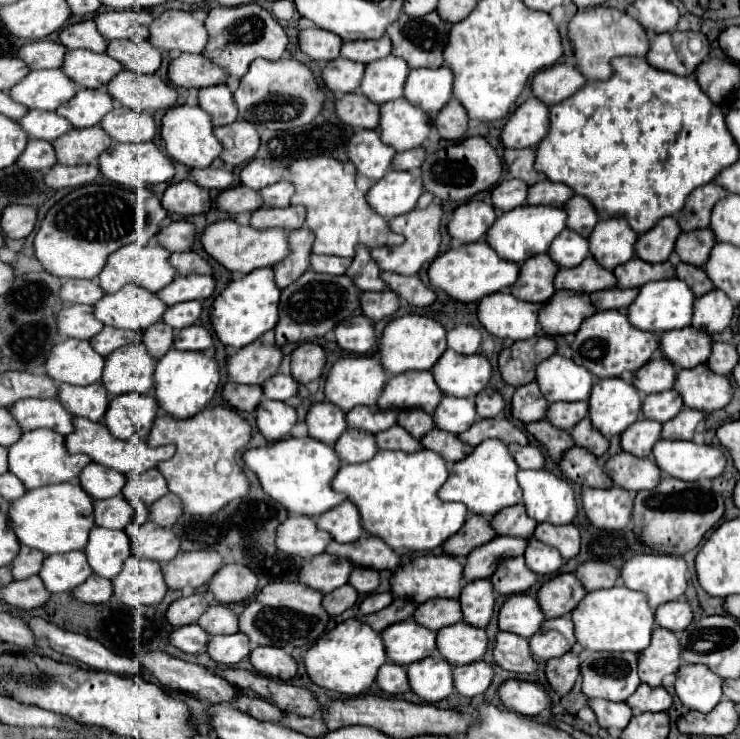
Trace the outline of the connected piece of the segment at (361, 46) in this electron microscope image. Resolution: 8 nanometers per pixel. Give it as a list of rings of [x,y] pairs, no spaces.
[[[383,36],[379,40],[357,40],[357,42],[343,42],[341,56],[353,62],[369,64],[373,60],[379,60],[383,56],[391,54],[391,40],[389,36]]]

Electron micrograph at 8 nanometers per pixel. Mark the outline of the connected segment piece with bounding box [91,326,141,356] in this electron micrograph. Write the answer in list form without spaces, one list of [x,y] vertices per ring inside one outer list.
[[[105,326],[97,336],[93,336],[91,346],[97,354],[107,356],[109,352],[113,352],[115,348],[121,348],[125,344],[131,344],[135,340],[141,340],[139,332],[129,332],[129,330],[117,330],[117,328],[109,328]]]

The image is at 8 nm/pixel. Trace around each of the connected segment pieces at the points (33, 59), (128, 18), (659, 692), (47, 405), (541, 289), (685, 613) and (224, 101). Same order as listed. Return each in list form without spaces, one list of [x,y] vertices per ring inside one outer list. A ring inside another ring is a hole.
[[[35,40],[17,50],[17,58],[21,58],[31,70],[39,68],[61,68],[63,56],[67,48],[59,42],[51,40]]]
[[[103,12],[95,16],[95,24],[101,36],[105,40],[115,38],[129,38],[129,40],[147,40],[149,36],[149,24],[153,22],[153,16],[149,12]]]
[[[641,684],[637,688],[637,692],[633,692],[633,696],[629,696],[629,700],[625,700],[625,702],[633,710],[633,714],[665,712],[671,706],[671,694],[663,686],[651,688],[647,684]]]
[[[57,398],[17,400],[9,408],[9,414],[17,420],[21,432],[29,432],[37,428],[51,428],[63,436],[73,432],[73,416],[69,416],[65,408],[61,408]]]
[[[547,254],[531,256],[519,268],[519,278],[511,286],[513,296],[517,296],[519,300],[529,300],[537,304],[547,302],[555,294],[553,276],[557,270],[559,270],[557,264],[553,264]]]
[[[675,600],[669,604],[661,604],[661,608],[655,610],[655,622],[661,628],[667,628],[671,632],[681,632],[687,628],[693,620],[693,612],[687,600]]]
[[[225,84],[201,88],[197,94],[197,100],[199,100],[199,106],[211,114],[213,126],[225,126],[237,120],[237,106],[231,90]]]

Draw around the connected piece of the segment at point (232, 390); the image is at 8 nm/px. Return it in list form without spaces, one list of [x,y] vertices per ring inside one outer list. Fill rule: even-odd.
[[[227,382],[221,392],[223,400],[227,400],[237,412],[253,412],[263,396],[261,386],[241,386],[235,382]]]

